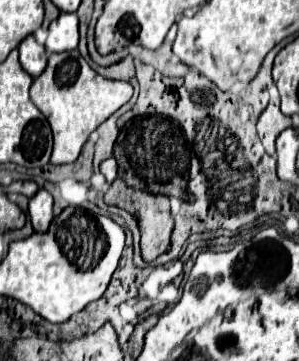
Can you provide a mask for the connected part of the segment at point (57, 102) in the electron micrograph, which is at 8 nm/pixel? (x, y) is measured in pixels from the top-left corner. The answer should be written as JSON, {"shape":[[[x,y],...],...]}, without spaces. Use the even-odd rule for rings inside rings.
{"shape":[[[78,50],[50,54],[46,70],[34,78],[30,86],[30,100],[46,116],[52,128],[52,156],[54,166],[74,162],[88,140],[88,134],[96,130],[108,116],[112,116],[122,104],[132,98],[132,86],[120,80],[108,80],[96,74],[88,62],[78,54]],[[80,58],[80,64],[78,64]]]}

